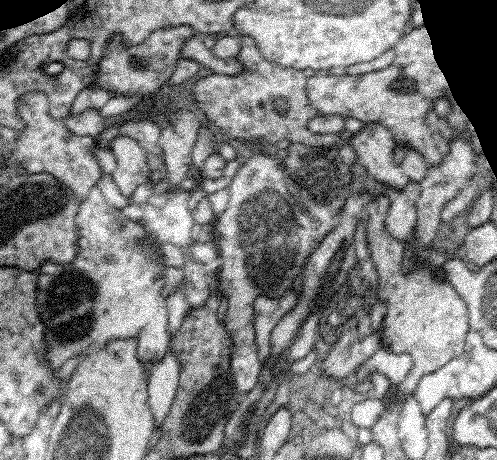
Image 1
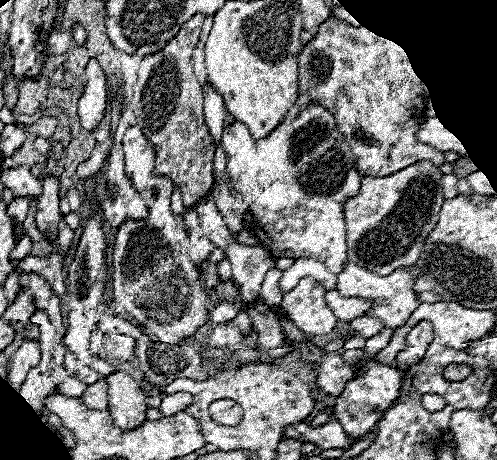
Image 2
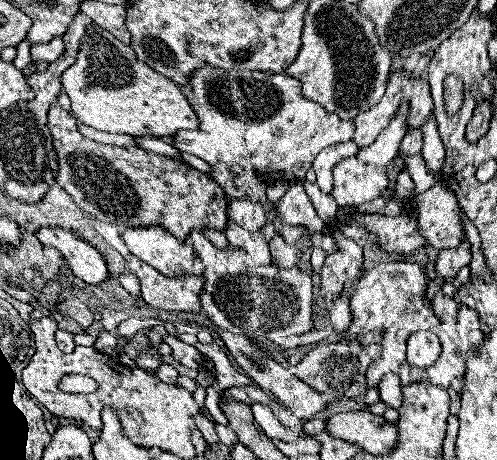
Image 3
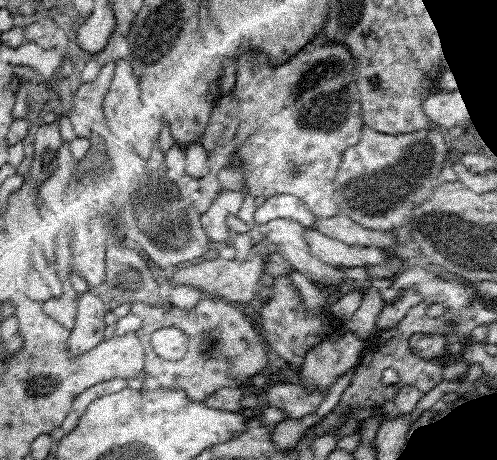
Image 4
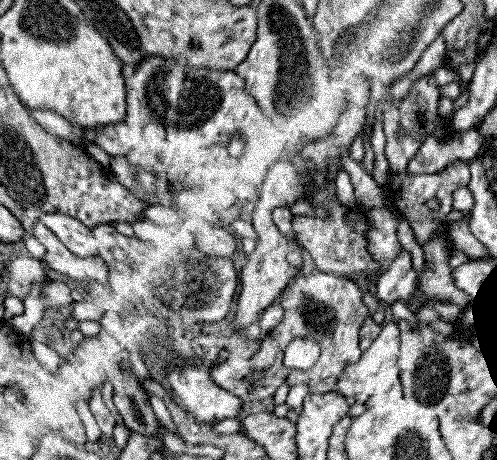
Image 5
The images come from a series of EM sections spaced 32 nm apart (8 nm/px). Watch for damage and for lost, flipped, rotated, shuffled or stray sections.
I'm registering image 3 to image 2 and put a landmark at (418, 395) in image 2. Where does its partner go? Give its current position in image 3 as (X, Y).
(471, 181)

